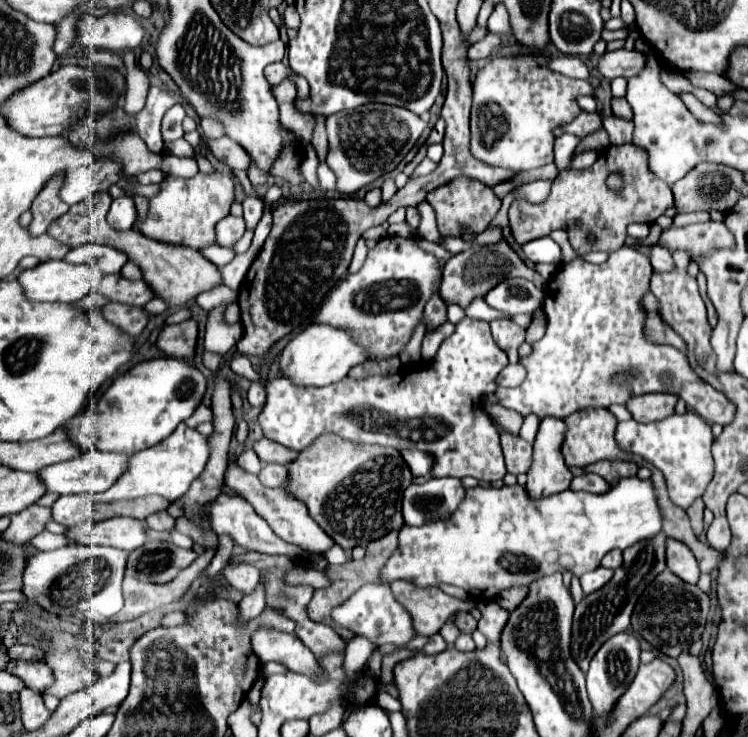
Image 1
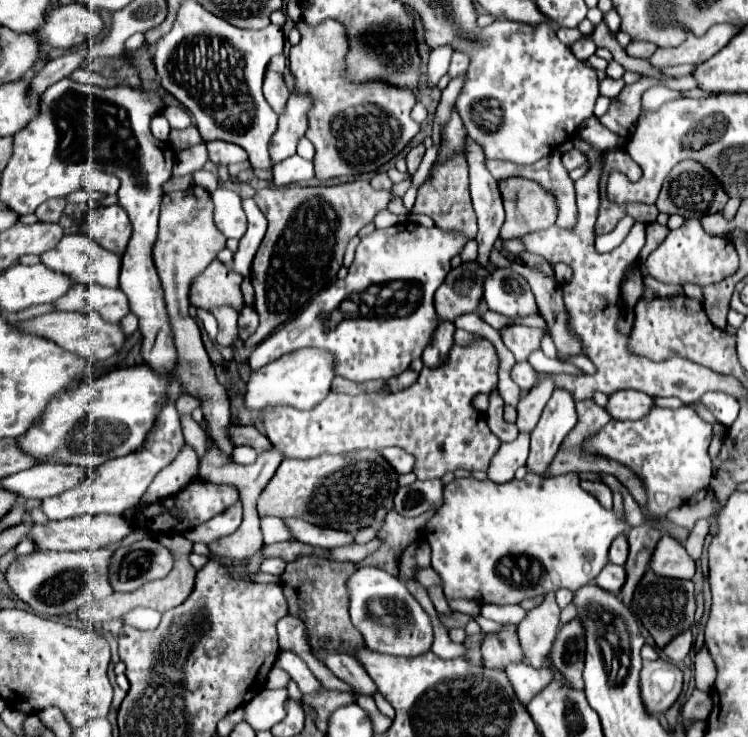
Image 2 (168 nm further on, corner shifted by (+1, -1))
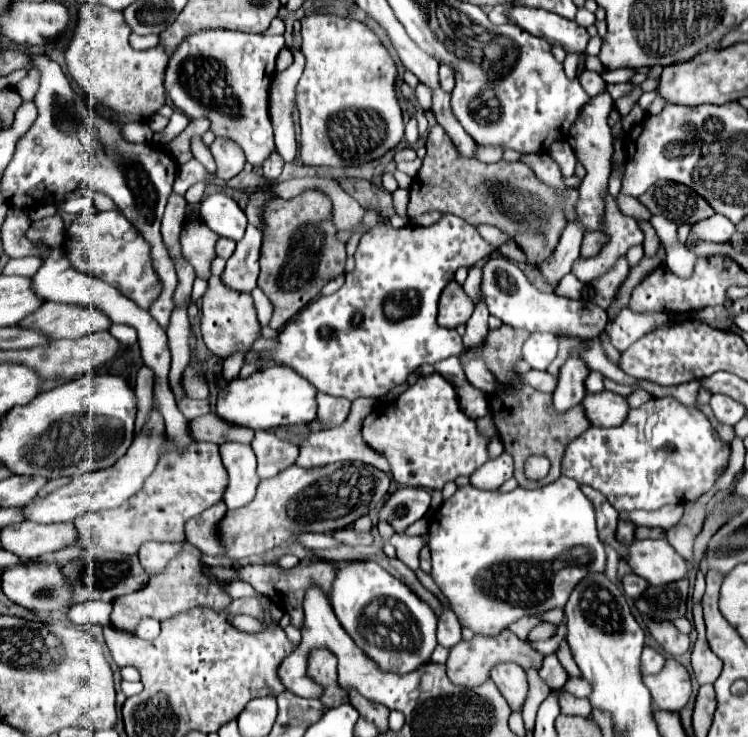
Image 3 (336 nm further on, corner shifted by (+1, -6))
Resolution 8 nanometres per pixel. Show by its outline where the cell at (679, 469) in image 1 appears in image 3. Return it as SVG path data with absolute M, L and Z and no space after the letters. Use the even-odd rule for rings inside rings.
M653 397L637 409L629 409L625 423L619 427L589 427L583 435L575 437L563 455L561 473L581 485L601 491L619 513L629 513L635 509L655 511L663 505L695 501L707 493L715 485L719 473L729 465L729 455L731 445L717 435L699 407L683 405L673 397Z

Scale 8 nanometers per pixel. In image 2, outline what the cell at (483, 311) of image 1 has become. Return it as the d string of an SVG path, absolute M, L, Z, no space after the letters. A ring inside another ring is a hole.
M485 310L485 312L481 312L481 318L489 324L489 326L493 326L493 328L503 328L503 326L507 326L507 324L513 324L513 318L507 318L507 316L501 316L501 314L495 314L495 312L491 312L491 310Z

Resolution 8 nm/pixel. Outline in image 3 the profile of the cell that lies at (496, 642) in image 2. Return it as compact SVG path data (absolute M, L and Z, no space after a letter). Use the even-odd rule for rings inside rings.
M503 663L491 671L491 679L499 687L501 695L507 699L511 711L521 711L527 699L525 671L515 663Z

